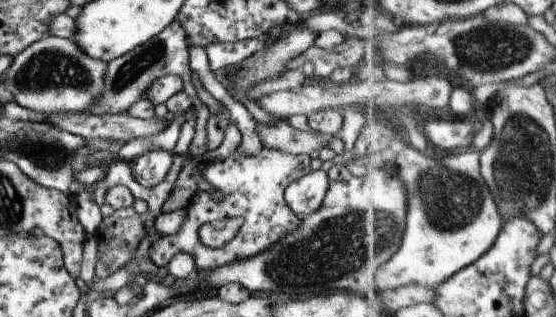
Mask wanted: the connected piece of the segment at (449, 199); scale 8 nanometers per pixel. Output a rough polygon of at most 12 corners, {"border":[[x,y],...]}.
{"border":[[477,151],[390,159],[410,191],[380,293],[439,288],[505,219]]}

